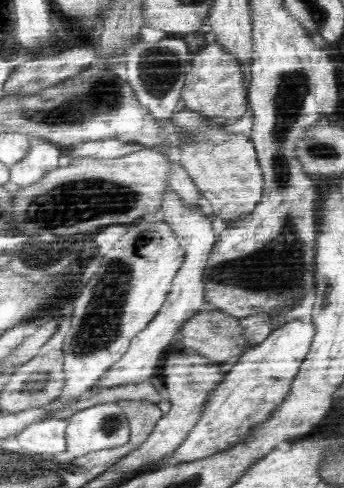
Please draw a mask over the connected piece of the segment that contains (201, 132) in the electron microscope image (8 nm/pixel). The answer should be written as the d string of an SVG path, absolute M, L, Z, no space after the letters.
M189 108L178 110L171 121L176 124L177 130L188 137L188 142L182 143L179 148L182 158L178 161L211 205L212 216L220 217L227 225L228 218L236 218L236 214L244 214L244 210L258 206L262 190L261 168L254 144L246 140L244 134L228 134L226 130L218 128L212 118Z

